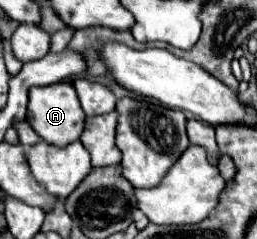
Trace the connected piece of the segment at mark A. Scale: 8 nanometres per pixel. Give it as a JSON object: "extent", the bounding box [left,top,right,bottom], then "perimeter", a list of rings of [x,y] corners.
{"extent":[27,82,85,148],"perimeter":[[[57,82],[43,88],[31,88],[29,92],[29,110],[27,110],[27,122],[31,128],[45,140],[47,144],[55,148],[65,148],[67,144],[79,140],[85,124],[85,112],[79,104],[77,92],[71,82]]]}

